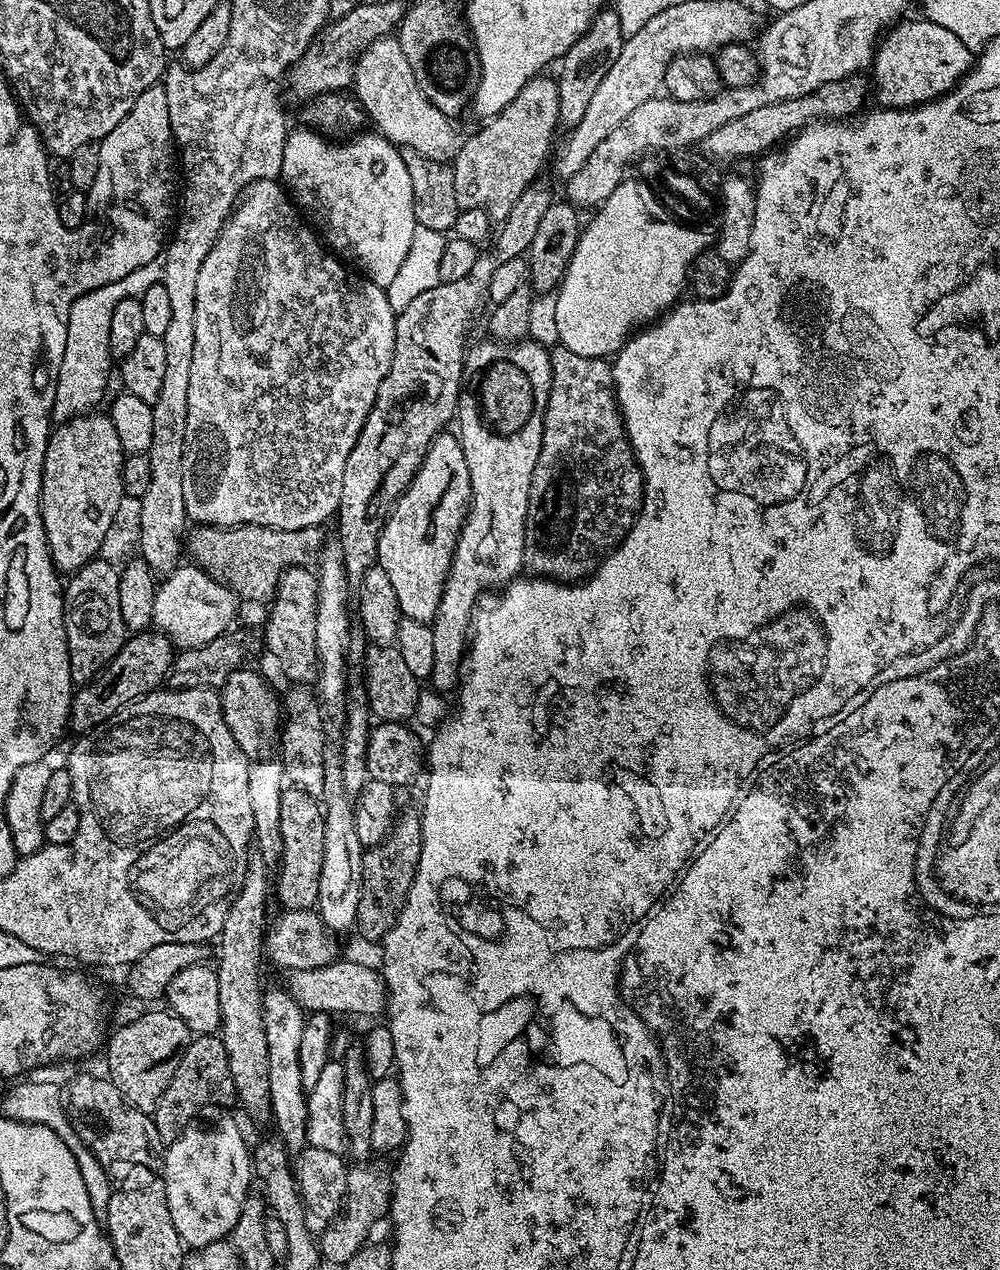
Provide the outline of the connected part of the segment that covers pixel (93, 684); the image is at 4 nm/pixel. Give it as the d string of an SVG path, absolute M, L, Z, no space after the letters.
M149 630L132 634L125 639L122 650L88 684L79 685L72 697L71 731L83 734L109 720L118 710L128 704L149 696L165 683L172 669L174 645L167 636Z

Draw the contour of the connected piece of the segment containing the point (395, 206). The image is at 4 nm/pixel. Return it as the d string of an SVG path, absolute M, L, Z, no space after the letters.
M315 130L303 131L289 131L288 141L282 154L282 170L279 174L283 187L309 217L312 215L316 219L315 227L323 243L337 257L345 261L352 260L351 267L359 275L365 280L374 282L379 288L387 290L394 282L394 278L398 278L398 270L402 270L402 262L406 262L406 254L410 254L410 242L418 226L414 218L414 198L410 194L407 179L392 180L394 146L385 136L379 134L371 134L372 136L356 134L343 142L327 144L324 141L327 139L321 133Z

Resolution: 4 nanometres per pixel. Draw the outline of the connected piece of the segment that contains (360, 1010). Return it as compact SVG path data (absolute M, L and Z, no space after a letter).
M343 960L332 961L326 967L310 970L291 971L287 976L287 991L309 1013L360 1014L362 1016L383 1015L387 1009L387 985L383 975L360 962Z

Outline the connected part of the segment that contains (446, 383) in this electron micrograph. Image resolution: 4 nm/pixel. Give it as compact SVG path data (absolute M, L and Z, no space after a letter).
M532 186L522 194L504 218L500 245L489 252L481 251L464 278L422 290L422 294L397 315L390 370L378 388L378 398L346 460L346 474L342 476L338 543L344 552L349 585L363 584L368 571L377 567L376 551L388 516L401 494L412 485L436 437L457 415L462 381L466 376L464 357L469 343L468 331L476 311L486 304L490 278L494 278L494 270L498 270L502 262L510 262L510 258L527 253L546 210L554 203L551 190L538 187Z

